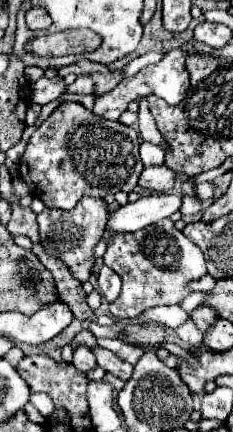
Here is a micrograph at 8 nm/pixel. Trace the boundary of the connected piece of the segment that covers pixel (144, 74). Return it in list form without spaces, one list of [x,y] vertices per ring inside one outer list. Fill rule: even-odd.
[[[171,50],[171,52],[167,52],[157,64],[145,66],[135,76],[125,78],[113,92],[109,92],[109,94],[105,94],[101,98],[95,98],[97,106],[93,110],[99,116],[103,116],[103,118],[119,120],[119,116],[127,110],[129,102],[133,102],[133,100],[137,100],[141,96],[149,96],[149,94],[155,94],[155,96],[163,98],[171,106],[181,104],[181,100],[187,96],[187,90],[189,90],[189,74],[187,74],[187,68],[185,68],[185,58],[187,58],[187,52],[183,52],[183,50]],[[115,98],[119,98],[119,100],[115,100]],[[99,100],[101,100],[101,108],[99,108]]]

